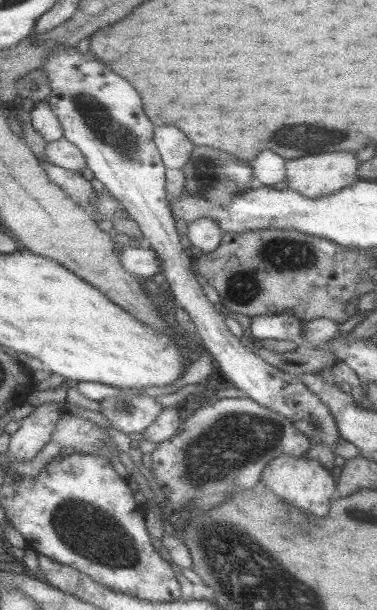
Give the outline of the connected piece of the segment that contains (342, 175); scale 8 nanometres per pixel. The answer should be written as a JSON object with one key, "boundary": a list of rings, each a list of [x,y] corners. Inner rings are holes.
{"boundary":[[[323,152],[323,154],[287,160],[284,162],[287,188],[310,199],[330,195],[358,181],[355,174],[359,165],[360,162],[357,161],[353,152]]]}

